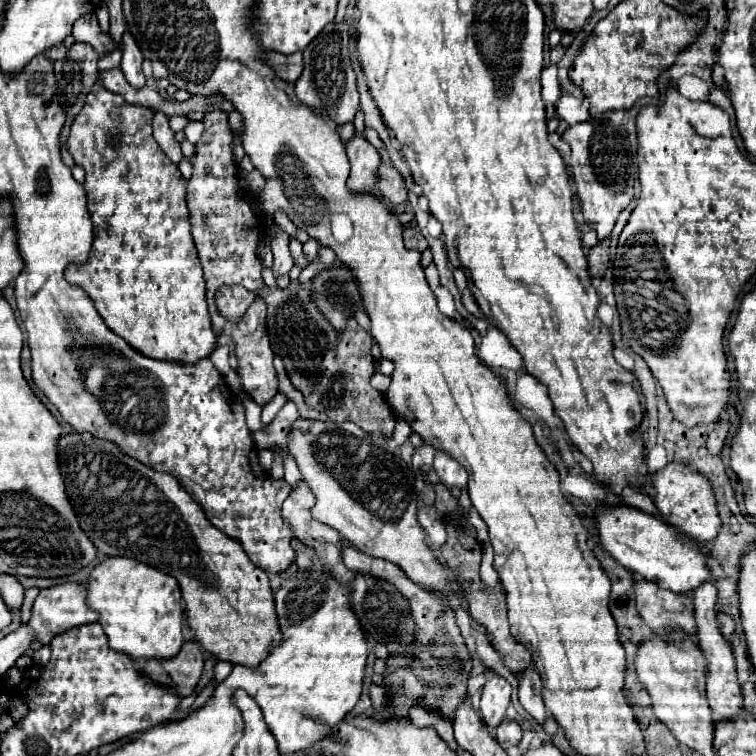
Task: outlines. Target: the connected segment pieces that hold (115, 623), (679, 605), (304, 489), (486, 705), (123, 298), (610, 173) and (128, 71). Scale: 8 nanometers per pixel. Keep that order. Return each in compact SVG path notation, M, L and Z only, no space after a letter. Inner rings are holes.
M108 556L96 564L88 578L88 598L86 604L100 614L100 624L108 636L112 650L122 652L132 658L172 658L184 638L182 638L182 590L176 578L158 572L156 568L142 564L134 558Z
M634 580L634 594L636 610L654 634L666 636L666 632L674 626L682 628L686 634L696 632L690 594L664 590L648 580Z
M298 482L290 492L290 498L286 498L282 504L286 524L290 526L294 536L302 542L304 538L314 538L332 544L342 544L342 538L334 528L312 518L310 506L314 506L314 494L304 482Z
M484 670L484 676L486 676L486 684L482 688L480 712L486 726L496 728L506 718L512 686L504 676L496 674L494 670Z
M100 80L92 86L92 90L86 98L86 104L84 104L82 112L78 114L78 118L74 118L72 128L70 128L70 138L68 138L68 152L74 156L74 162L80 164L86 172L84 190L86 190L86 196L88 196L88 210L90 210L90 216L92 216L92 222L94 222L94 242L92 242L92 250L88 254L88 260L84 264L80 264L78 268L66 268L64 276L66 276L68 282L78 284L86 290L86 294L94 300L96 310L102 312L104 322L118 336L122 336L126 342L130 342L130 346L134 346L142 354L148 354L150 358L194 364L200 358L206 358L214 350L216 336L212 332L210 316L208 316L208 308L206 308L206 296L204 296L206 282L204 282L204 274L202 274L202 264L200 264L200 258L198 258L198 252L196 252L196 246L194 246L194 240L192 240L192 234L190 234L190 210L188 210L188 204L186 204L188 182L182 176L182 172L178 170L178 166L160 150L158 142L154 142L152 118L154 118L152 110L128 104L122 96L106 90Z
M588 120L570 126L562 138L570 144L570 166L576 194L584 214L584 222L598 234L598 240L610 236L618 214L630 204L634 196L634 182L638 174L636 152L628 142L622 126L610 120Z
M126 30L122 36L122 64L120 64L120 68L126 76L126 80L134 88L142 88L146 82L146 78L142 74L142 60L144 58L142 58L142 52L140 52L136 40L132 38L130 30Z

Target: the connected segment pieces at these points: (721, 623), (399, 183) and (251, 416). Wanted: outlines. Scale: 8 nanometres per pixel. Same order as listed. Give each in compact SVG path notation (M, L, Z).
M718 614L718 628L722 632L724 638L728 638L732 632L734 632L734 620L728 616L728 614Z
M380 164L378 176L380 176L378 188L380 188L382 196L386 196L394 206L400 206L400 204L408 202L408 192L406 192L404 178L400 176L400 172L394 166Z
M246 402L246 422L250 426L252 432L258 432L258 430L268 431L269 425L264 425L261 422L261 412L260 406L256 402Z

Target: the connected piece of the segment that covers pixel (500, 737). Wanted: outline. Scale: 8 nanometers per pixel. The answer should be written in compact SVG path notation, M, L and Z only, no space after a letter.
M504 720L498 728L496 728L496 740L504 750L510 750L514 746L518 746L522 738L522 728L516 720Z

